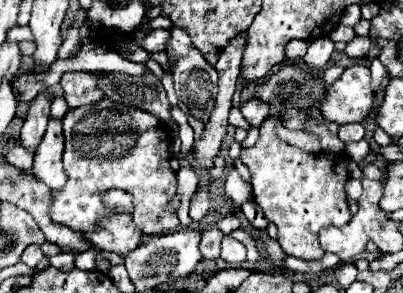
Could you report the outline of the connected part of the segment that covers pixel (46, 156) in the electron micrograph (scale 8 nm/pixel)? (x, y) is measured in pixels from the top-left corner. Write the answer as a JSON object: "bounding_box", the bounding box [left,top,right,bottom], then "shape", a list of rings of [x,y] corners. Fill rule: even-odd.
{"bounding_box":[32,120,66,190],"shape":[[[50,120],[48,130],[42,138],[42,144],[38,146],[38,152],[34,156],[32,172],[38,180],[42,180],[52,190],[60,190],[66,184],[66,170],[62,166],[62,124],[60,120]]]}

